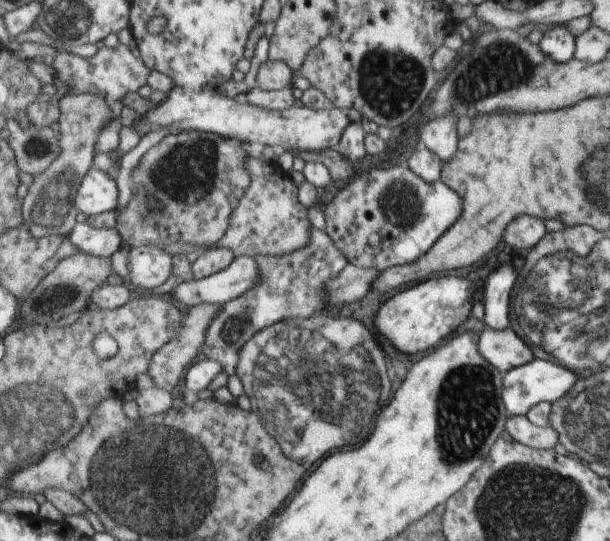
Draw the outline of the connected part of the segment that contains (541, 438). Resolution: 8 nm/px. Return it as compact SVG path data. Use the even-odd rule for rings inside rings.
M513 416L507 423L507 433L518 443L539 450L554 450L559 443L559 435L551 426L540 427L531 423L526 416Z

